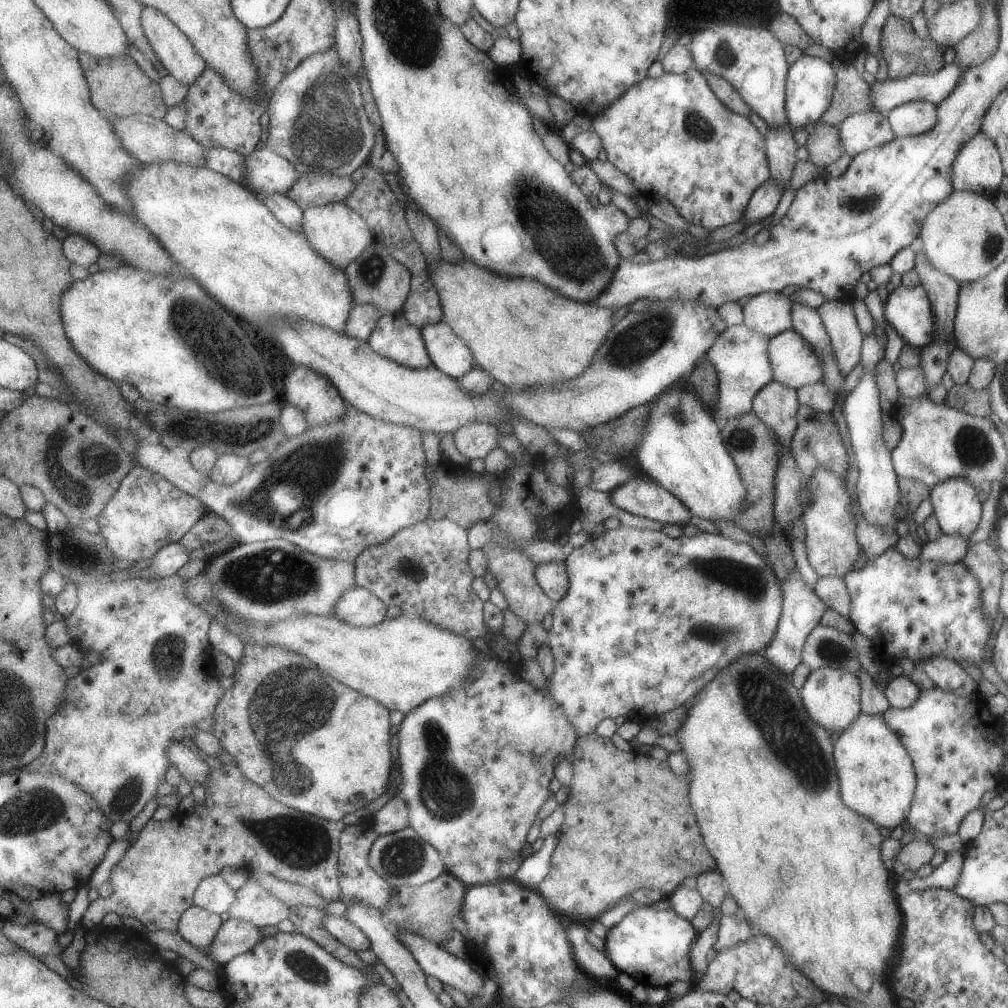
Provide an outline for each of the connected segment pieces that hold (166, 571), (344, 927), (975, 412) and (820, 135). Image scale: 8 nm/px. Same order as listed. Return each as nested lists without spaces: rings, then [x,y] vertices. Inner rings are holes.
[[[182,541],[170,544],[156,555],[150,569],[144,572],[143,577],[150,580],[162,580],[162,578],[173,577],[178,574],[182,566],[186,566],[192,560],[192,550]]]
[[[328,913],[325,916],[325,925],[330,932],[333,932],[341,941],[344,941],[356,952],[373,948],[372,941],[366,932],[348,917]]]
[[[968,383],[947,390],[945,404],[975,417],[989,417],[992,413],[989,390],[975,391]]]
[[[818,122],[808,130],[810,133],[806,147],[809,150],[809,160],[816,166],[826,168],[845,153],[836,126],[819,124]]]

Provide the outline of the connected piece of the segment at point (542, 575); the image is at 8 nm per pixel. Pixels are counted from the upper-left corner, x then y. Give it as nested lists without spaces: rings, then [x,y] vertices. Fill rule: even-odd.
[[[550,561],[549,563],[538,564],[537,577],[544,590],[557,603],[566,598],[571,587],[571,576],[564,561]]]

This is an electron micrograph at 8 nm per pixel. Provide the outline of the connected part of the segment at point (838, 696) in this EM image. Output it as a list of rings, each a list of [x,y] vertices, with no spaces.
[[[826,667],[812,671],[799,693],[810,718],[830,733],[834,730],[844,732],[862,714],[859,678],[844,669]]]

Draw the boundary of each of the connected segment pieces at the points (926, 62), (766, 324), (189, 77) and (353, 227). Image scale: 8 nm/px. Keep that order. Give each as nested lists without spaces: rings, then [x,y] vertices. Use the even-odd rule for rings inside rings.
[[[888,15],[881,36],[883,54],[887,62],[887,70],[892,78],[900,78],[911,74],[923,75],[938,72],[943,65],[945,47],[929,37],[920,38],[909,20]]]
[[[766,291],[751,298],[743,307],[743,323],[767,337],[793,328],[791,298],[782,291]]]
[[[145,7],[142,13],[142,26],[154,51],[170,74],[193,86],[200,76],[204,74],[209,64],[189,34],[184,32],[184,29],[179,24],[176,24],[176,21],[171,16],[168,16],[168,13],[156,7]]]
[[[345,202],[306,209],[305,233],[312,246],[326,257],[328,262],[345,271],[376,242],[376,233],[368,220]]]

